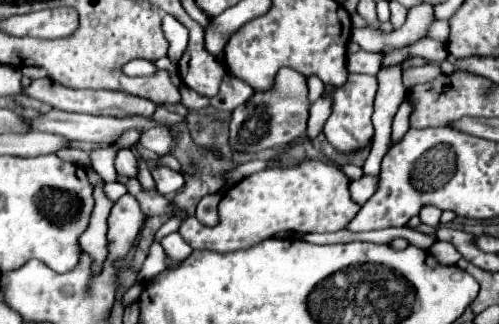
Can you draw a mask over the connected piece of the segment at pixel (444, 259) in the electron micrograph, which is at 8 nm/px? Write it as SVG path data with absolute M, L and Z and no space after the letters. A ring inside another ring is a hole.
M435 241L429 247L429 253L443 265L455 265L461 259L461 253L447 241Z

